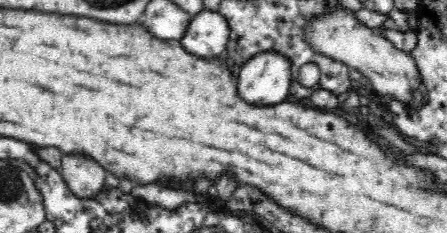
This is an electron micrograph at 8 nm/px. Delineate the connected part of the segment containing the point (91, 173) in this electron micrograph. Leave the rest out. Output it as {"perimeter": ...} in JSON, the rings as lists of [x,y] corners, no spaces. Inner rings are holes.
{"perimeter":[[[65,156],[59,172],[67,188],[77,198],[83,200],[95,198],[106,186],[105,174],[107,172],[99,164],[93,164],[93,160]]]}

